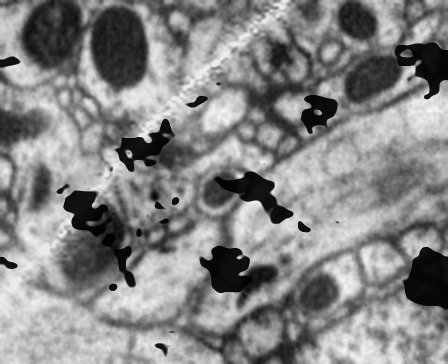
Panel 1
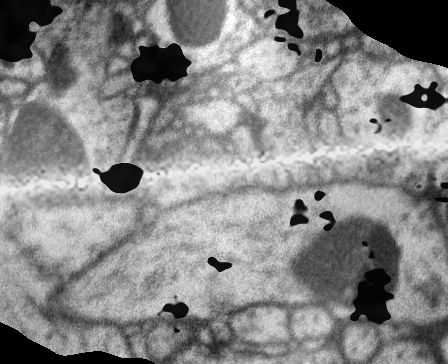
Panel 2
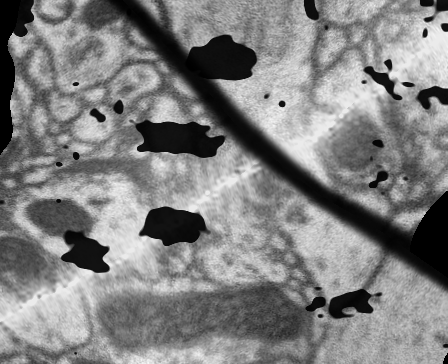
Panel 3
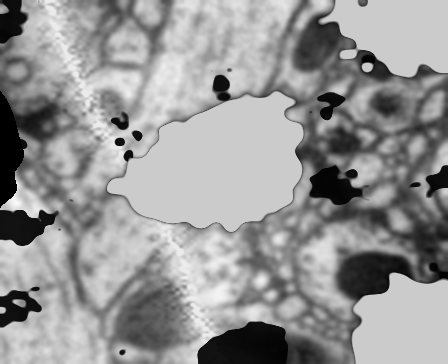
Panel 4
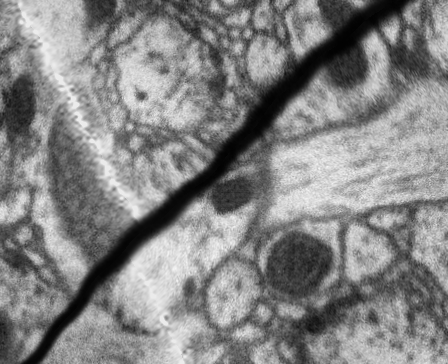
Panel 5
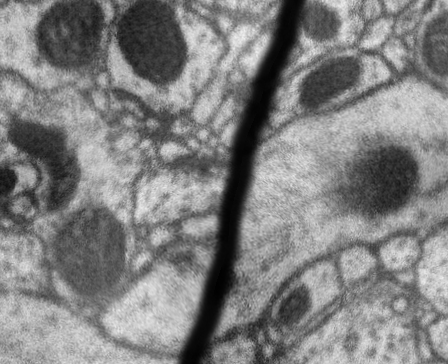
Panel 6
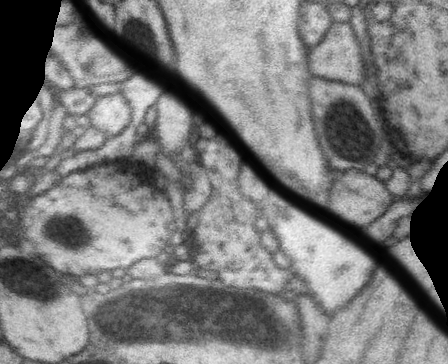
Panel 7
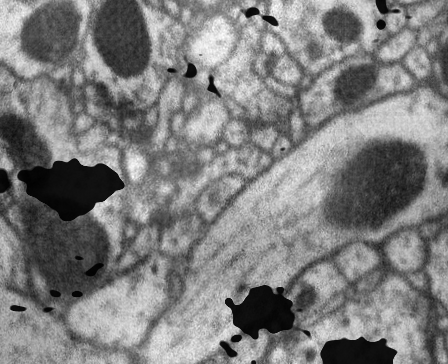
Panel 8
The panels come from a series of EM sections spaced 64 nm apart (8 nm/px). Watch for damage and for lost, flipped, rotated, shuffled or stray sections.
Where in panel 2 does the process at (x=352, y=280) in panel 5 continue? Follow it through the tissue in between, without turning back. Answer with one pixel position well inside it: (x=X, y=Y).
(x=313, y=321)

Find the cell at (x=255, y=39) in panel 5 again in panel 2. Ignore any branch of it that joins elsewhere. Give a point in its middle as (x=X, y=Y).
(x=274, y=59)

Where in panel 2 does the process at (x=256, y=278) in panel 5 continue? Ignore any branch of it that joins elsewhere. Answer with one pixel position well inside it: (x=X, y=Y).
(x=164, y=340)

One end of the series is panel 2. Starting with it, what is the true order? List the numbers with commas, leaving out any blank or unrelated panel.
2, 8, 6, 1, 4, 3, 7, 5

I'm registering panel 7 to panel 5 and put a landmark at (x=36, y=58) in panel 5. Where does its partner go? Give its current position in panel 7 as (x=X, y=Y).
(x=57, y=358)

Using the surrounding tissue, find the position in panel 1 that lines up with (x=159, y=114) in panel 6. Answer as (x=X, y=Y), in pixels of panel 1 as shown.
(x=116, y=119)

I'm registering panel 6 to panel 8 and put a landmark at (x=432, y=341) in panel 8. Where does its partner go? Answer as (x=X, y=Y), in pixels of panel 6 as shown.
(x=413, y=335)

